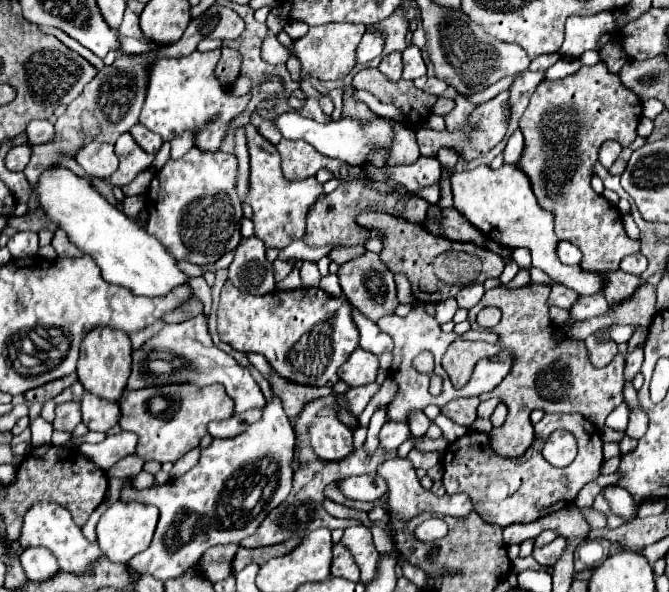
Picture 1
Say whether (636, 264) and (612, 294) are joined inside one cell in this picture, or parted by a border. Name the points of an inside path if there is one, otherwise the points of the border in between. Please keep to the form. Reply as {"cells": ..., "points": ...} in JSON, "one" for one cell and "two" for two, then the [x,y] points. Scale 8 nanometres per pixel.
{"cells":"two","points":[[619,269],[622,270],[622,272],[627,272],[630,274],[635,274],[636,276],[641,276]]}

